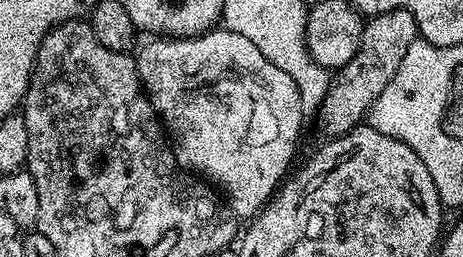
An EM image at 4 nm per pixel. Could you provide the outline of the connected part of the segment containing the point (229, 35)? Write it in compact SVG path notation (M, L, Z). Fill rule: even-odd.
M213 29L204 32L203 35L193 35L190 39L175 37L152 37L149 39L152 40L144 48L141 46L135 52L136 68L140 74L140 85L144 89L144 94L148 96L152 108L160 116L163 126L170 136L170 143L175 150L176 159L182 165L186 165L187 170L193 173L202 173L205 180L215 184L219 194L226 200L226 206L232 210L232 214L236 216L237 220L251 220L264 210L268 200L276 194L282 180L289 174L290 168L293 166L292 154L296 151L296 138L300 135L300 122L306 119L306 113L300 104L298 89L294 85L294 81L290 81L289 75L282 73L282 69L278 69L278 65L270 65L270 61L266 61L266 57L262 57L262 53L258 53L258 48L250 41L246 41L246 37L238 37L238 33L227 29Z

